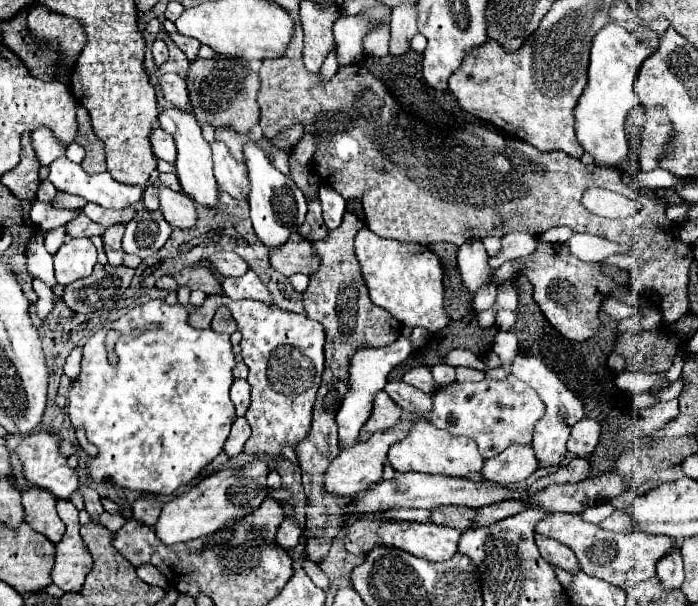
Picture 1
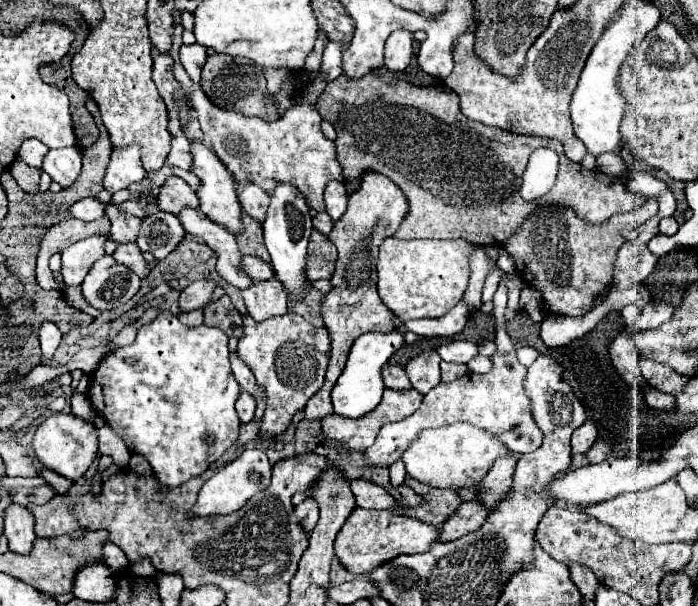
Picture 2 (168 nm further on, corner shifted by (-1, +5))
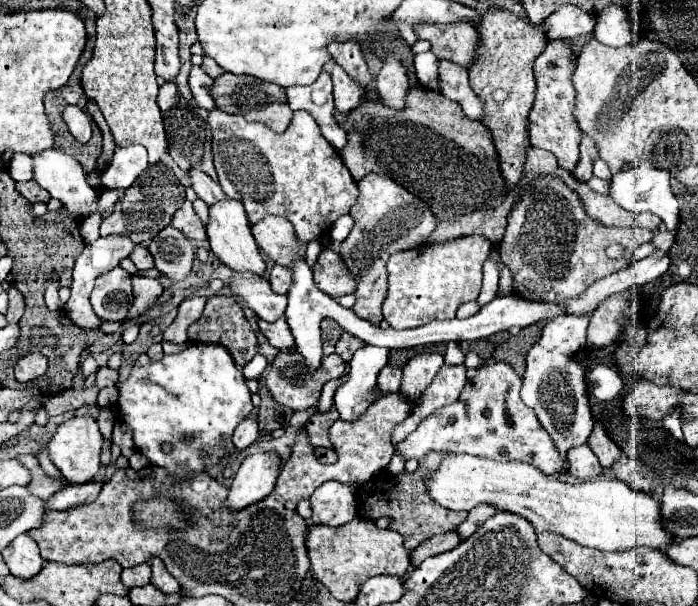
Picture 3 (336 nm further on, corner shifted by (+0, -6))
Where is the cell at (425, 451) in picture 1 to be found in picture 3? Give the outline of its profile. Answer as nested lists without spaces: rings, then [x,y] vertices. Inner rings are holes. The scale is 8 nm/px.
[[[442,453],[440,465],[426,475],[424,483],[426,483],[430,499],[446,509],[470,511],[472,507],[476,507],[476,503],[492,503],[500,511],[512,511],[516,515],[526,517],[534,525],[536,533],[554,531],[580,545],[594,547],[600,551],[632,551],[640,545],[652,547],[652,549],[666,549],[668,545],[674,543],[674,537],[664,527],[660,501],[654,495],[636,491],[618,479],[570,485],[554,477],[544,477],[540,469],[524,461],[496,461],[496,459],[468,455],[468,453]]]

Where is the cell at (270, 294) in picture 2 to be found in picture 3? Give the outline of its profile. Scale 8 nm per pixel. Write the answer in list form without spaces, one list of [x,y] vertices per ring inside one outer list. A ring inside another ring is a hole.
[[[280,317],[274,323],[258,319],[258,327],[260,327],[260,333],[268,339],[268,343],[274,345],[276,349],[292,349],[294,347],[294,339],[292,339],[290,327],[284,317]]]

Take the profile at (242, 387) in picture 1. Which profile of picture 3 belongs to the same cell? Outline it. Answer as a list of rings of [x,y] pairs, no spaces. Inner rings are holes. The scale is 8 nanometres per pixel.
[[[252,409],[252,413],[246,415],[238,423],[238,427],[236,427],[234,435],[232,435],[232,441],[234,441],[236,449],[246,449],[256,439],[258,439],[258,409]]]

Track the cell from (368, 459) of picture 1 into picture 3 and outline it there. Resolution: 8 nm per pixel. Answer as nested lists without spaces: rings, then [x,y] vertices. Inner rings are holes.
[[[504,361],[488,363],[478,369],[476,377],[470,379],[460,393],[460,399],[440,407],[426,417],[404,441],[396,445],[396,453],[404,461],[422,461],[428,451],[460,451],[472,455],[484,455],[490,459],[516,459],[538,467],[544,475],[558,473],[564,465],[556,447],[542,431],[532,409],[520,401],[520,375]]]

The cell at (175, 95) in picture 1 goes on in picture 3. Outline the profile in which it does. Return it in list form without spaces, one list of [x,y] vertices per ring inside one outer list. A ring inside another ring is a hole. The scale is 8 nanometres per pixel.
[[[220,109],[208,111],[208,125],[212,131],[212,155],[218,181],[230,199],[242,201],[250,223],[264,219],[264,215],[286,217],[294,225],[296,237],[302,243],[308,243],[328,233],[332,223],[348,213],[352,201],[356,201],[356,181],[350,177],[338,151],[322,137],[316,119],[308,111],[296,111],[284,133],[274,133],[262,123],[248,123],[244,117],[228,115]]]

